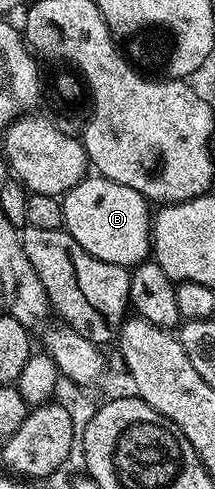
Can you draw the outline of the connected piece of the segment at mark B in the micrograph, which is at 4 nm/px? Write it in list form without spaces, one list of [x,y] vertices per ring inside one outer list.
[[[87,175],[75,187],[71,187],[60,198],[63,211],[63,228],[71,234],[75,243],[87,251],[95,259],[103,259],[103,263],[115,263],[126,267],[136,267],[146,260],[151,253],[151,205],[147,198],[135,187],[123,187],[123,183],[115,183],[100,175]]]

